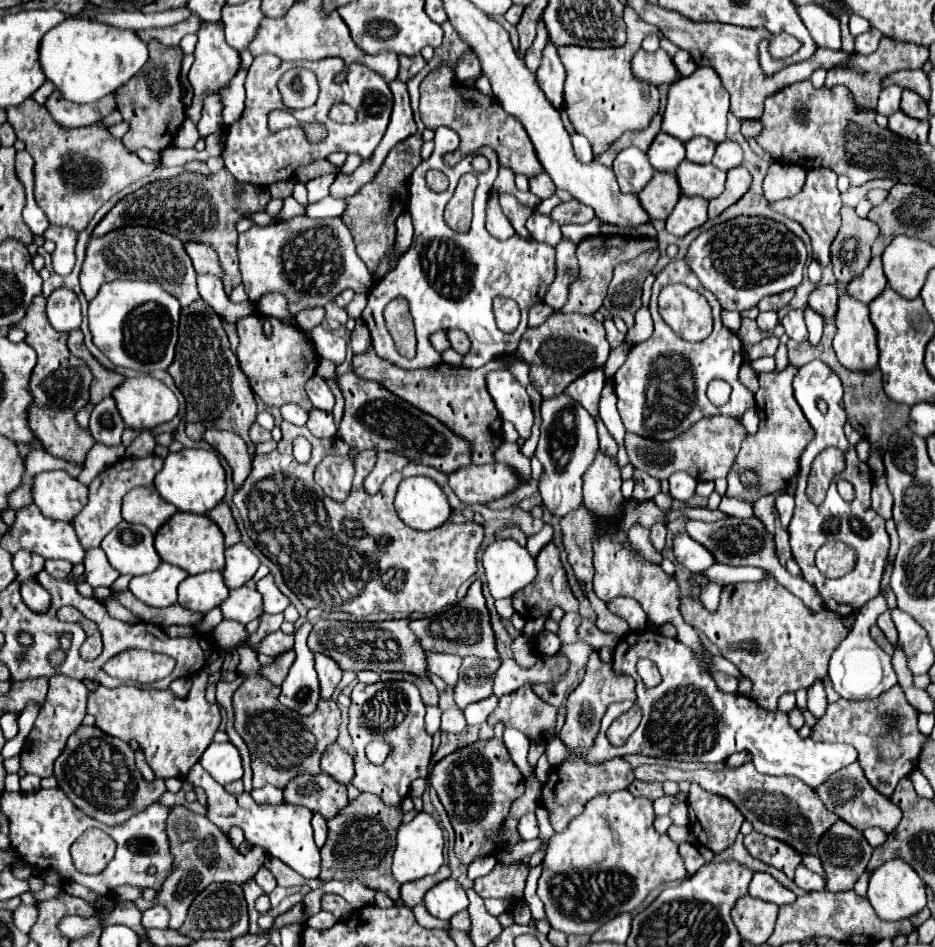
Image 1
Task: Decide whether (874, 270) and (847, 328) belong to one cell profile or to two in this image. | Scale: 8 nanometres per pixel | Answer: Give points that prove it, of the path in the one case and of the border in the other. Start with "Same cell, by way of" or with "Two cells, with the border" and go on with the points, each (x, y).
Two cells, with the border (844, 289), (847, 293), (850, 293), (851, 297), (860, 300), (862, 304), (869, 305)

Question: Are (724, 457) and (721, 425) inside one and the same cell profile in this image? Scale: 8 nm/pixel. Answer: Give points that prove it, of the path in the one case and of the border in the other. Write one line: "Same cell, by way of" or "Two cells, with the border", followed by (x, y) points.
Same cell, by way of (723, 438)

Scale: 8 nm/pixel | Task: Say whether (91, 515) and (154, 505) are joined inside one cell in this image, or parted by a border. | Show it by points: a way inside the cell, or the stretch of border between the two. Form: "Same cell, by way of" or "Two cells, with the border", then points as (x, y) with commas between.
Two cells, with the border (123, 519), (121, 513), (121, 505), (123, 504), (124, 496), (134, 488), (150, 487), (154, 485)

